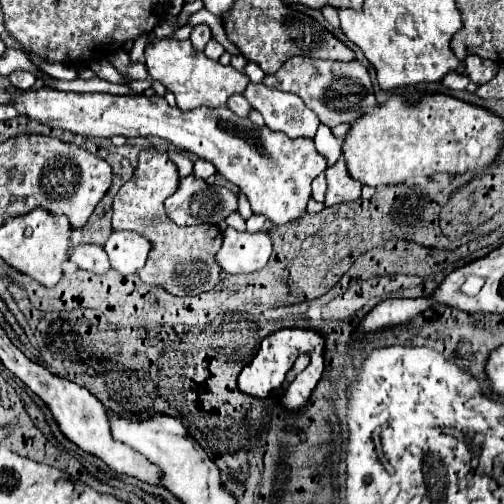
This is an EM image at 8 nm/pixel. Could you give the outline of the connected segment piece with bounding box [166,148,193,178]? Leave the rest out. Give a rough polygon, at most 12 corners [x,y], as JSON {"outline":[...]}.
{"outline":[[168,148],[166,153],[178,167],[179,176],[184,178],[192,173],[193,162],[180,153]]}

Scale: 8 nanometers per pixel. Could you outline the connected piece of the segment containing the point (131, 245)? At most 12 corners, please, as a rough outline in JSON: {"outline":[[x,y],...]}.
{"outline":[[114,231],[104,251],[118,273],[146,263],[150,241]]}

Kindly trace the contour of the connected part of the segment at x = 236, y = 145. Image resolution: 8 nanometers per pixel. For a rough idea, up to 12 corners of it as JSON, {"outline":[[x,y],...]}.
{"outline":[[14,89],[18,113],[84,137],[162,137],[212,161],[252,211],[306,213],[326,169],[228,107]]}

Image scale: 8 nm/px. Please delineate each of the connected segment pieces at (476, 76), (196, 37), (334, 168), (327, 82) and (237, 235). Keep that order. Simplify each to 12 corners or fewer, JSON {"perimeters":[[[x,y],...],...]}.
{"perimeters":[[[468,55],[466,75],[478,85],[498,71],[490,59]],[[200,23],[192,29],[190,41],[196,49],[212,39],[210,27]],[[344,157],[324,171],[324,205],[356,201],[362,185],[348,177]],[[292,57],[264,85],[328,127],[376,105],[358,61]],[[226,227],[216,263],[226,273],[252,273],[272,251],[266,231]]]}

